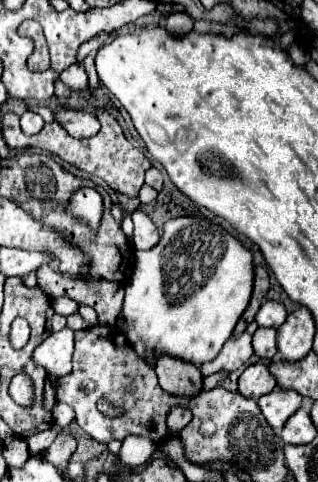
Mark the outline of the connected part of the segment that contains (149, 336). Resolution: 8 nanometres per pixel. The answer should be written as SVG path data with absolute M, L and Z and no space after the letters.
M180 216L180 218L166 220L164 230L162 230L162 236L160 236L160 242L158 242L154 248L146 250L146 252L136 252L134 270L132 270L130 280L126 282L126 296L124 296L124 308L122 308L122 316L126 318L126 322L124 322L124 326L122 326L122 332L124 332L124 336L128 338L128 342L134 346L134 350L136 350L150 366L154 366L154 354L168 354L168 356L182 358L182 360L192 362L192 364L210 362L212 358L218 356L220 348L224 346L224 342L226 342L228 336L232 334L232 330L234 330L238 318L240 318L242 312L246 310L246 306L248 306L248 302L250 302L252 286L254 286L254 254L252 254L238 238L234 238L230 232L226 232L220 224L214 224L212 220L208 220L208 218L198 218L198 216Z

